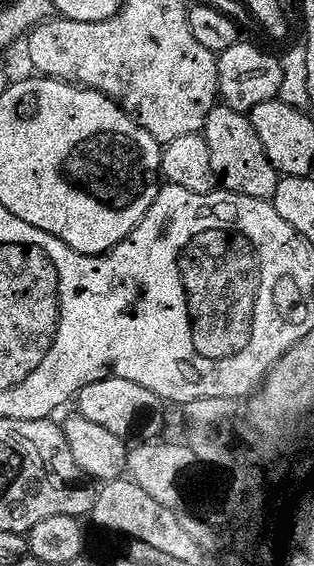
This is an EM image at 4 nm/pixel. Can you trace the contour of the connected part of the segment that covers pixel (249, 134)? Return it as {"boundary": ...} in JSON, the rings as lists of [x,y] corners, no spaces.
{"boundary":[[[214,105],[211,113],[207,113],[203,134],[207,141],[207,153],[211,156],[211,169],[224,190],[236,195],[272,200],[279,176],[271,161],[267,161],[267,153],[263,153],[255,125],[251,125],[246,112]]]}

